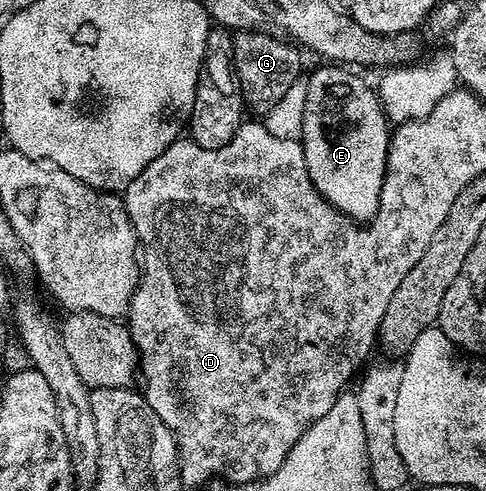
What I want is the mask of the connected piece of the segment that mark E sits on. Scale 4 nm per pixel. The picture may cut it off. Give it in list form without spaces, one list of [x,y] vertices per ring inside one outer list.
[[[320,65],[306,79],[306,109],[302,113],[302,133],[306,169],[314,189],[347,219],[364,225],[375,215],[380,204],[381,183],[388,164],[390,122],[380,107],[377,92],[355,70],[344,65]]]

